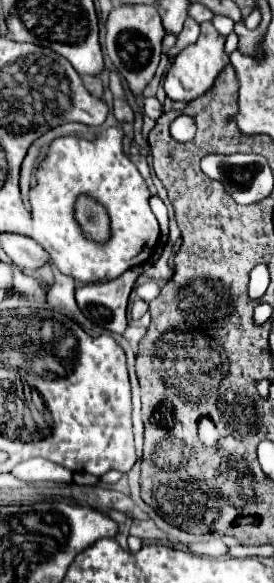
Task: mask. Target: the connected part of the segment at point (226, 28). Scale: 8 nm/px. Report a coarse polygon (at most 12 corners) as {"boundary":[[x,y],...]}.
{"boundary":[[215,16],[211,22],[223,36],[233,32],[231,18]]}

